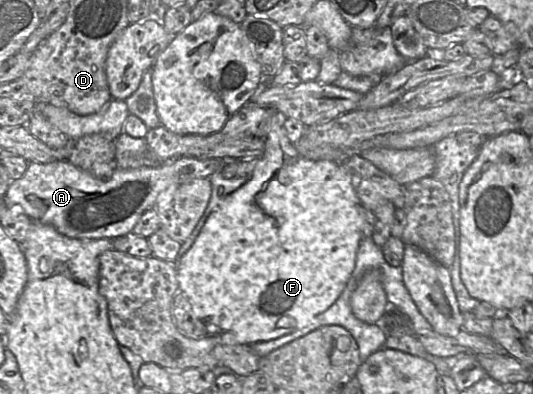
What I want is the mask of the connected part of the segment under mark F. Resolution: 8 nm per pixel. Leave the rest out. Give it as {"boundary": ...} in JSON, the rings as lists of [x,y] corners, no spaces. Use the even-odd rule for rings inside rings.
{"boundary":[[[275,113],[265,138],[264,153],[261,158],[257,159],[252,177],[223,199],[211,212],[193,245],[176,263],[178,292],[182,292],[187,297],[196,317],[205,325],[207,331],[210,334],[232,333],[240,343],[247,345],[270,341],[292,333],[305,327],[316,315],[327,310],[341,295],[353,272],[361,241],[361,217],[359,214],[361,202],[343,164],[328,160],[313,161],[302,157],[287,138],[284,127],[285,120],[286,117],[282,113]]]}

